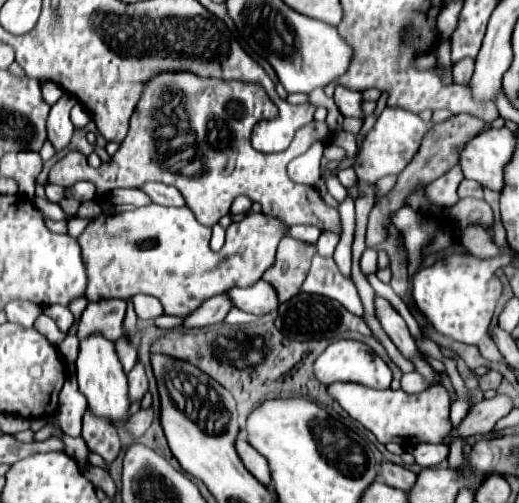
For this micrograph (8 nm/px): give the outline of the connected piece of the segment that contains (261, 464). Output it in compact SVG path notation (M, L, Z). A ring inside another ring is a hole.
M241 439L235 443L235 449L237 449L241 461L245 463L247 471L249 471L257 481L261 481L263 485L271 485L271 471L269 471L267 459L265 459L261 453L257 453L247 441L241 441Z

